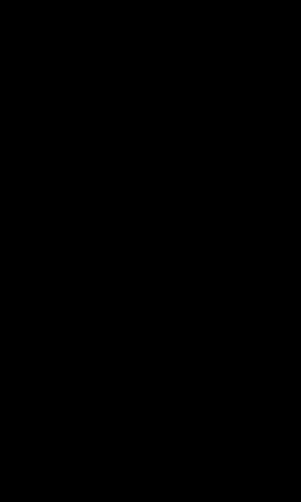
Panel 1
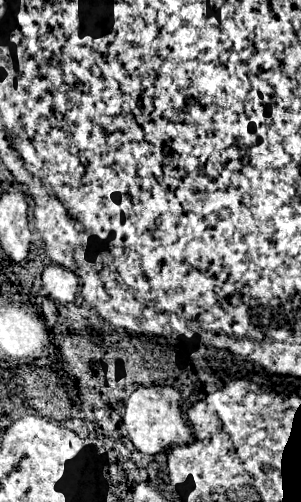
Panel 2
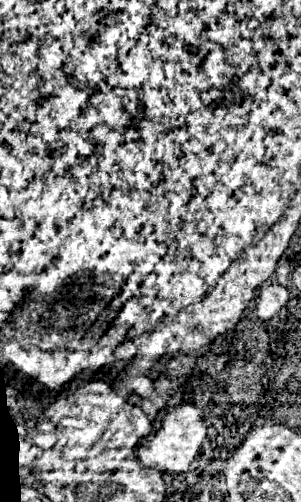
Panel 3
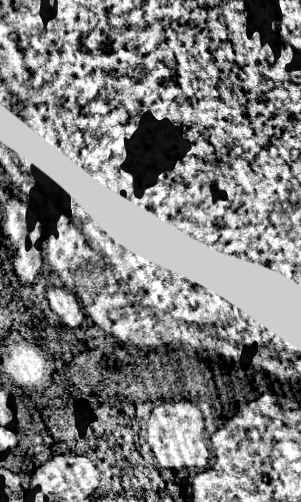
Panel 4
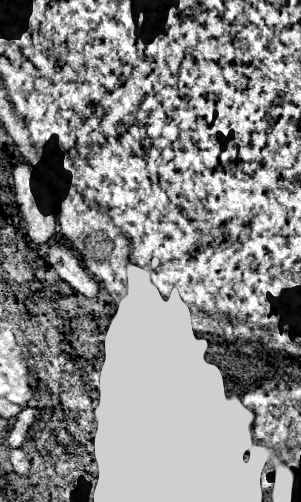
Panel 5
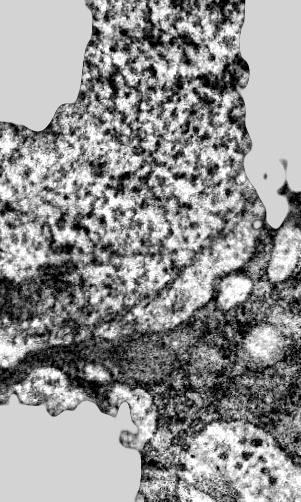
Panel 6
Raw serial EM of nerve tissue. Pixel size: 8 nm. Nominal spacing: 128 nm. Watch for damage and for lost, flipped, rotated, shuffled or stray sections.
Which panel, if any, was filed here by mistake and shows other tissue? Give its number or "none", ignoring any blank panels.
none

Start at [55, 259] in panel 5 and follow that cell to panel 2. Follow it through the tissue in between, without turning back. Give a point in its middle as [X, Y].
[58, 281]

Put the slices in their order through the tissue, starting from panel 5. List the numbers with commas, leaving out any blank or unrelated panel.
5, 4, 2, 6, 3

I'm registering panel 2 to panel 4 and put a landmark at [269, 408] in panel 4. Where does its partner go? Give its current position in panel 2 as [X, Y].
[261, 394]

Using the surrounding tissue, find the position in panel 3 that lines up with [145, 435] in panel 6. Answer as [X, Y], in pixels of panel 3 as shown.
[183, 448]

